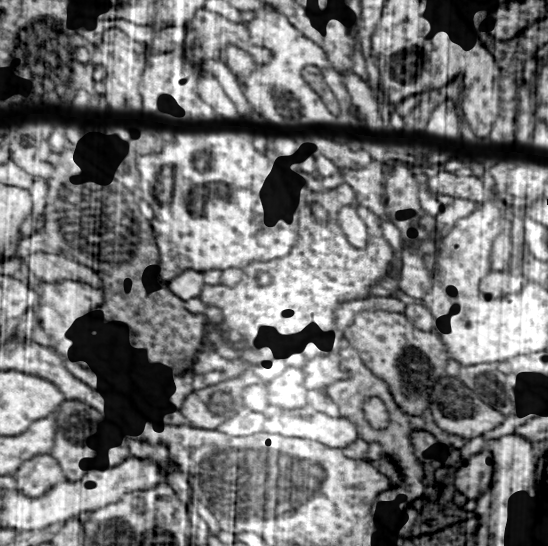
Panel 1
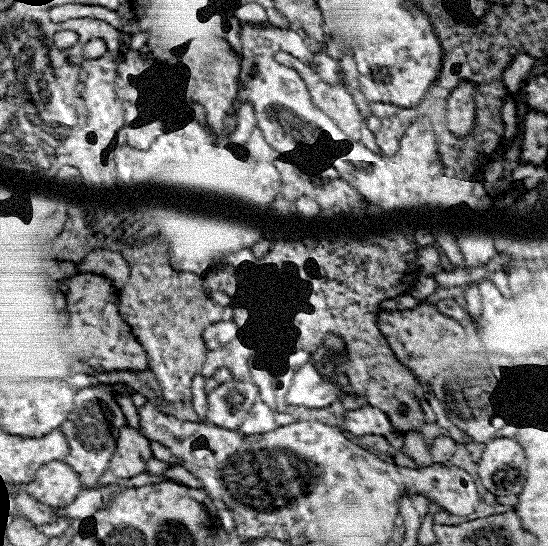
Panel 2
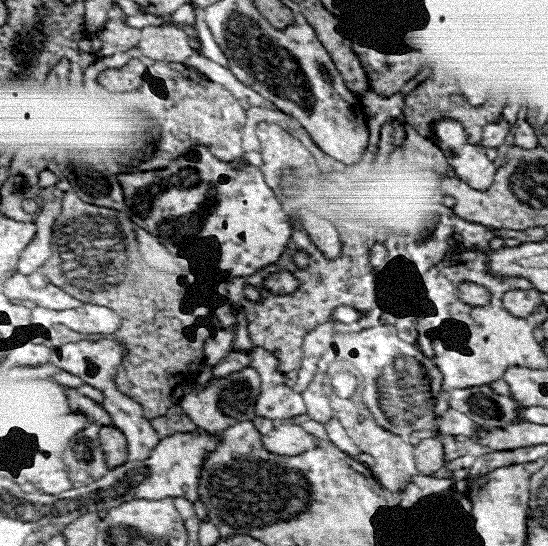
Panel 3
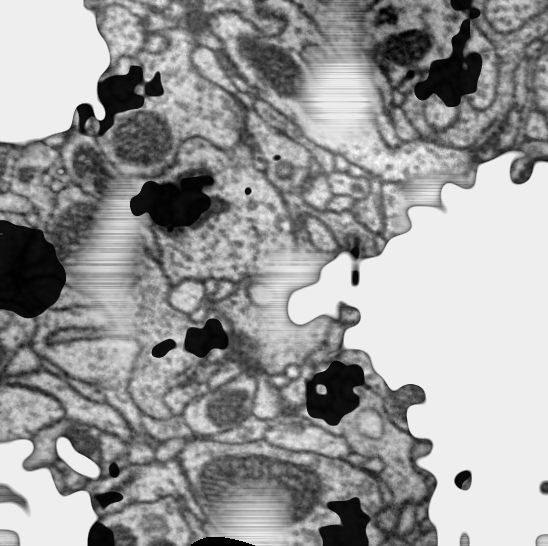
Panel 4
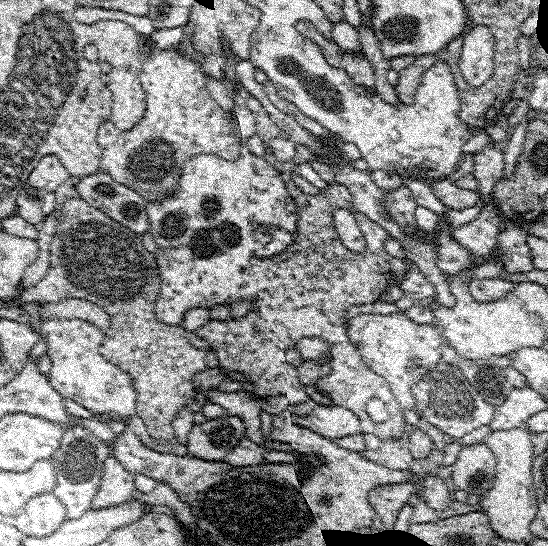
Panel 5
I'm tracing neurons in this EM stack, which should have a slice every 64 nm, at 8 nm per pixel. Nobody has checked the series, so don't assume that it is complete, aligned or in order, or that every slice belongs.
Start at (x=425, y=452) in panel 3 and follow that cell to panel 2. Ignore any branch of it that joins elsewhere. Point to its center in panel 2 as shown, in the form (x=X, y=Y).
(x=443, y=449)

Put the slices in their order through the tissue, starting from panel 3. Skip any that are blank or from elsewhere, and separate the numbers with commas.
3, 4, 1, 5, 2

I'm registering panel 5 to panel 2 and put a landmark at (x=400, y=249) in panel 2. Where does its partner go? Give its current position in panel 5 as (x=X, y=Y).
(x=375, y=263)

